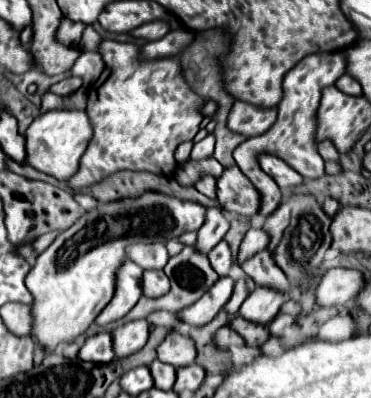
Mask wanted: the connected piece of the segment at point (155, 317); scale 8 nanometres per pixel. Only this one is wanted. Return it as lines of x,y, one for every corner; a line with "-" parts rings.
156,310
156,312
152,312
152,314
148,314
148,324
152,324
152,326
168,326
168,324
172,324
172,328
176,328
180,322
176,320
176,316
172,314
172,312
166,312
166,310

